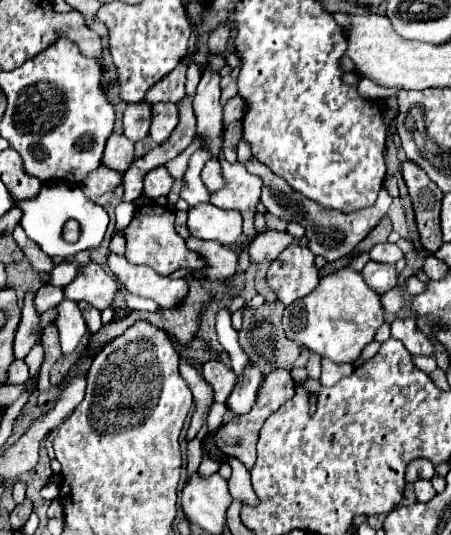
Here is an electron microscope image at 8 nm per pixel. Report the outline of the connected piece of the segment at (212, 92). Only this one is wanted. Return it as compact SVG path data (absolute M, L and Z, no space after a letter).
M221 53L207 57L207 67L201 75L201 83L197 87L197 95L193 99L193 109L197 117L197 135L205 139L205 147L211 149L213 157L221 151L221 133L223 133L223 121L221 121L221 75L219 71L227 65L225 57Z

